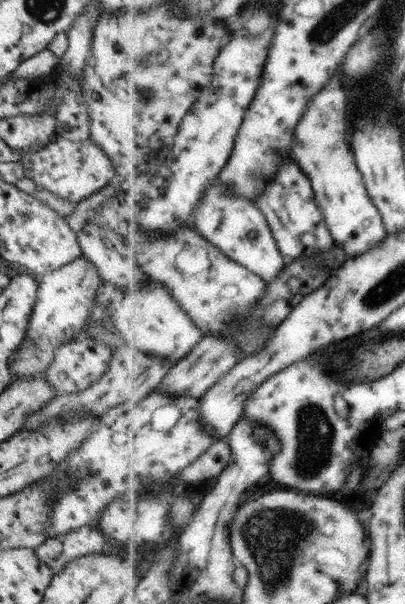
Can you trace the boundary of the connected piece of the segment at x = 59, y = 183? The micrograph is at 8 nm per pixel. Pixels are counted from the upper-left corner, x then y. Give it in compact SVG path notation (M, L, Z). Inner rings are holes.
M54 136L47 145L23 155L17 163L20 173L31 178L35 185L44 187L48 192L70 201L74 205L104 185L112 185L115 180L115 170L105 152L100 150L89 138L82 142L72 142Z

